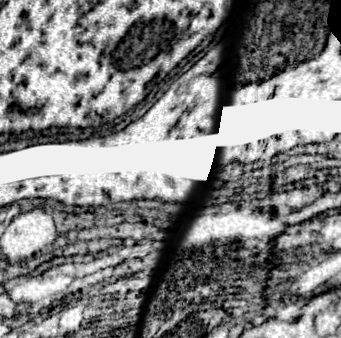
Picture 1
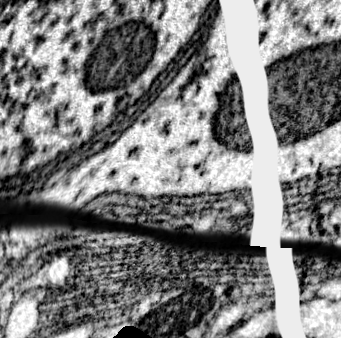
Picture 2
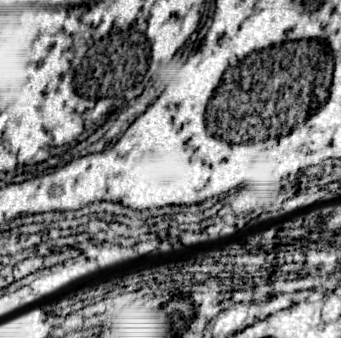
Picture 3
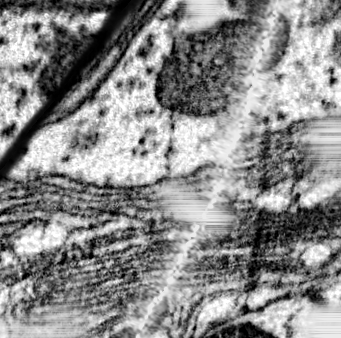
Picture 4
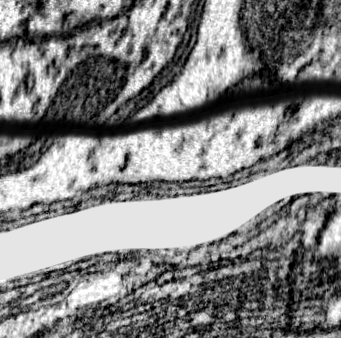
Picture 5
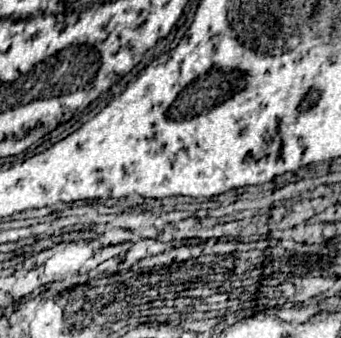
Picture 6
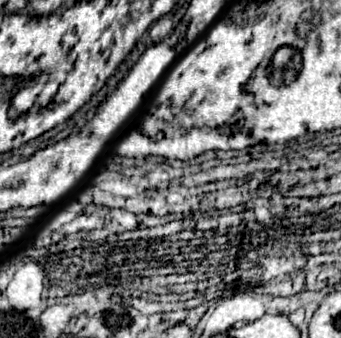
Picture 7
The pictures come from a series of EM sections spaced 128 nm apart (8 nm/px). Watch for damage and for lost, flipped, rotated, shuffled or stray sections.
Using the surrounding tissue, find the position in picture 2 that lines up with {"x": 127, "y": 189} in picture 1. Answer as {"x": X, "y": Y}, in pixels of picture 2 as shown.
{"x": 101, "y": 181}

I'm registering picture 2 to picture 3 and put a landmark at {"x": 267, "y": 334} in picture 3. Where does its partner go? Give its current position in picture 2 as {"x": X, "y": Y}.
{"x": 272, "y": 331}

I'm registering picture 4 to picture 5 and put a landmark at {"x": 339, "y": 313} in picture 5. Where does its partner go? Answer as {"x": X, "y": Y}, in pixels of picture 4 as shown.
{"x": 305, "y": 258}

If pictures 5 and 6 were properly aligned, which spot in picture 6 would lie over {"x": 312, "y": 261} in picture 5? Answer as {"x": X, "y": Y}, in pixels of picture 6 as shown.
{"x": 289, "y": 246}

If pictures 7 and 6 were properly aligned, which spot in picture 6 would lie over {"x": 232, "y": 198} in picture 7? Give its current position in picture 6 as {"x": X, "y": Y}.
{"x": 253, "y": 229}

